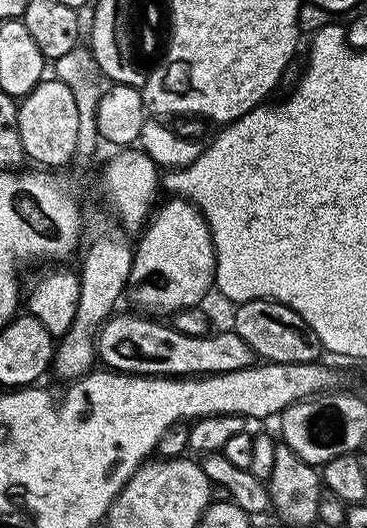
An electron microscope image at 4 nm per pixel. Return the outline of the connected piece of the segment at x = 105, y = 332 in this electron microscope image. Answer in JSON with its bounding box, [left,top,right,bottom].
[96,312,257,377]

